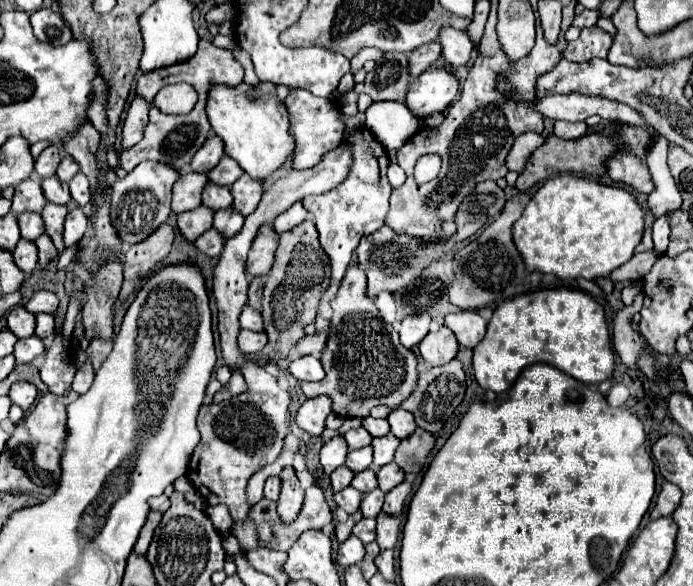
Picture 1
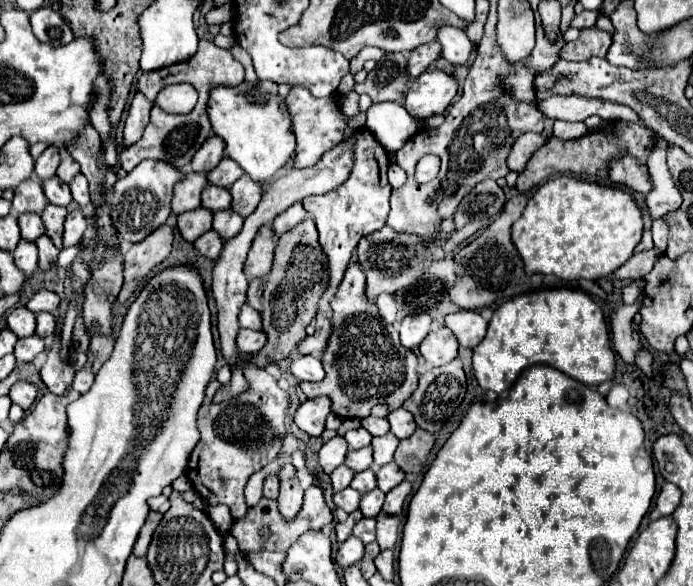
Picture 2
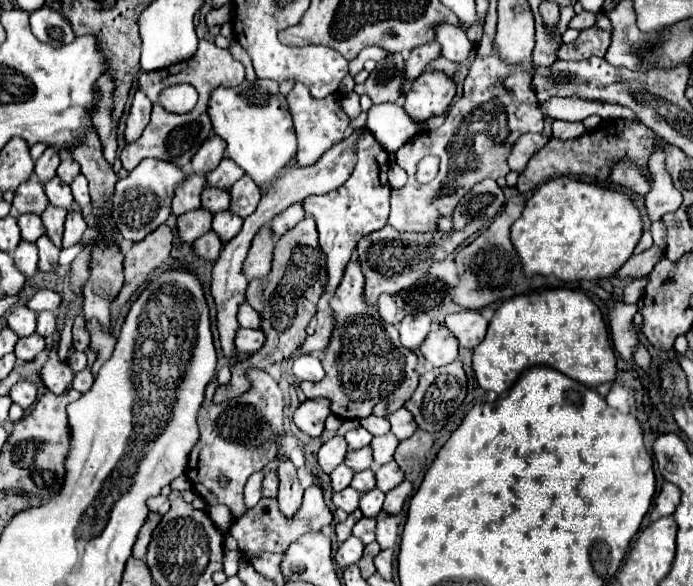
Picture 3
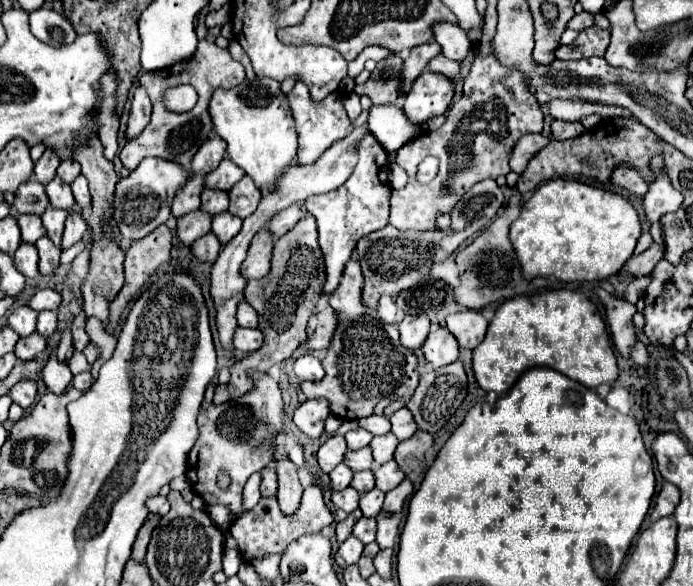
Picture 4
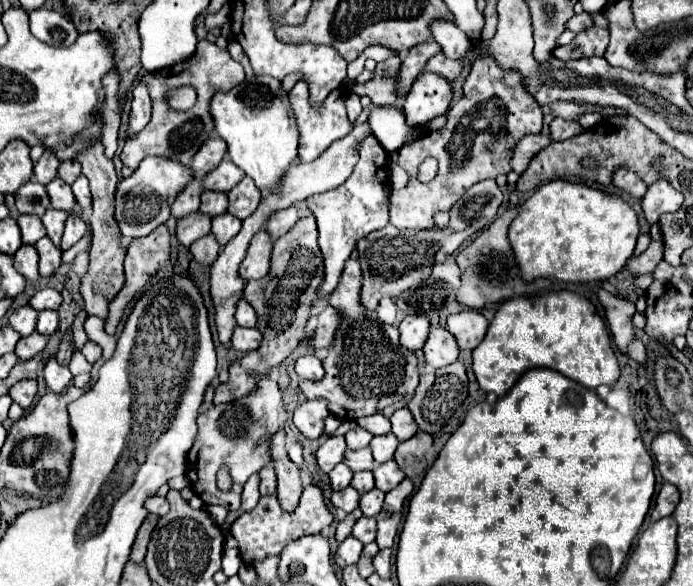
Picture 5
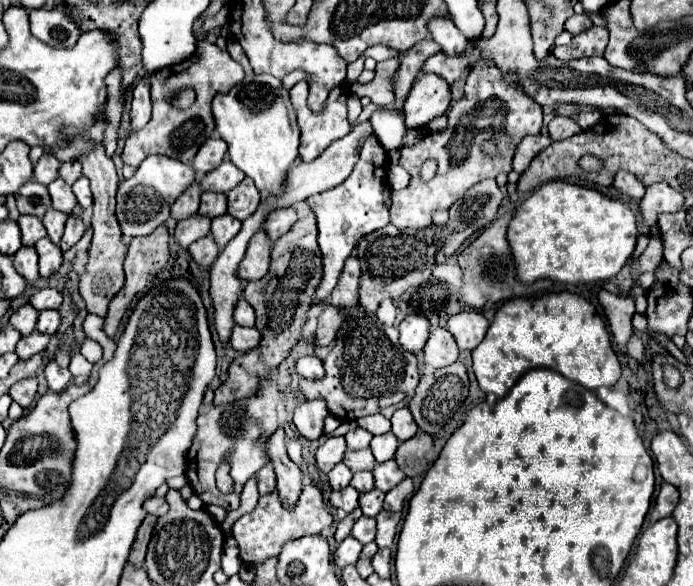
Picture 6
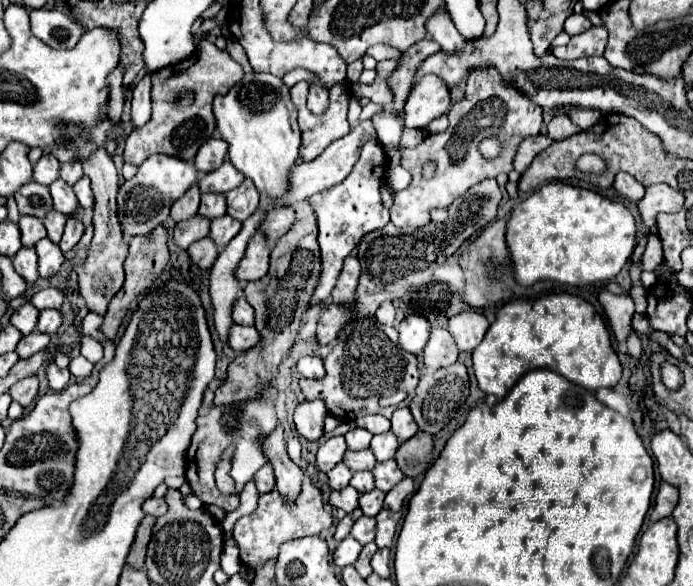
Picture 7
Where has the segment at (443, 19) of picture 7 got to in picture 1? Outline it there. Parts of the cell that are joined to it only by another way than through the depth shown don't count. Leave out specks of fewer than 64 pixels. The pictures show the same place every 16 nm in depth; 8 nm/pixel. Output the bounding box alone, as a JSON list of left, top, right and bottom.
[440,28,474,70]

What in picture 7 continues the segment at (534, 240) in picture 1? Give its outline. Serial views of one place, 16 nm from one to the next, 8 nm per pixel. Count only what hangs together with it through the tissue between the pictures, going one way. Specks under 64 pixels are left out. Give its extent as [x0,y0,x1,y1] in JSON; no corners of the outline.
[506,182,636,286]

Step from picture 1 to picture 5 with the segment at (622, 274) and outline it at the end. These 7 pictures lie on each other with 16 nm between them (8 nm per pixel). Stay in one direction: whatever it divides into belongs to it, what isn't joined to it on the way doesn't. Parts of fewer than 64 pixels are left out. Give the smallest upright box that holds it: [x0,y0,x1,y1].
[626,240,664,276]

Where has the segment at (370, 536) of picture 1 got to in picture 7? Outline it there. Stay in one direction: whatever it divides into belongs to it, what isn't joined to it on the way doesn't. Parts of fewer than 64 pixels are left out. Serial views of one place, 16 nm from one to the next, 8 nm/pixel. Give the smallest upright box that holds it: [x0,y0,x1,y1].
[350,516,376,546]

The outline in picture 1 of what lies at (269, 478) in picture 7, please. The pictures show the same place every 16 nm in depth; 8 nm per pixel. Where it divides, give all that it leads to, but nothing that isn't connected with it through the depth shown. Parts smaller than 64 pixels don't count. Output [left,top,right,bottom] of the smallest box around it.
[264,476,280,502]

